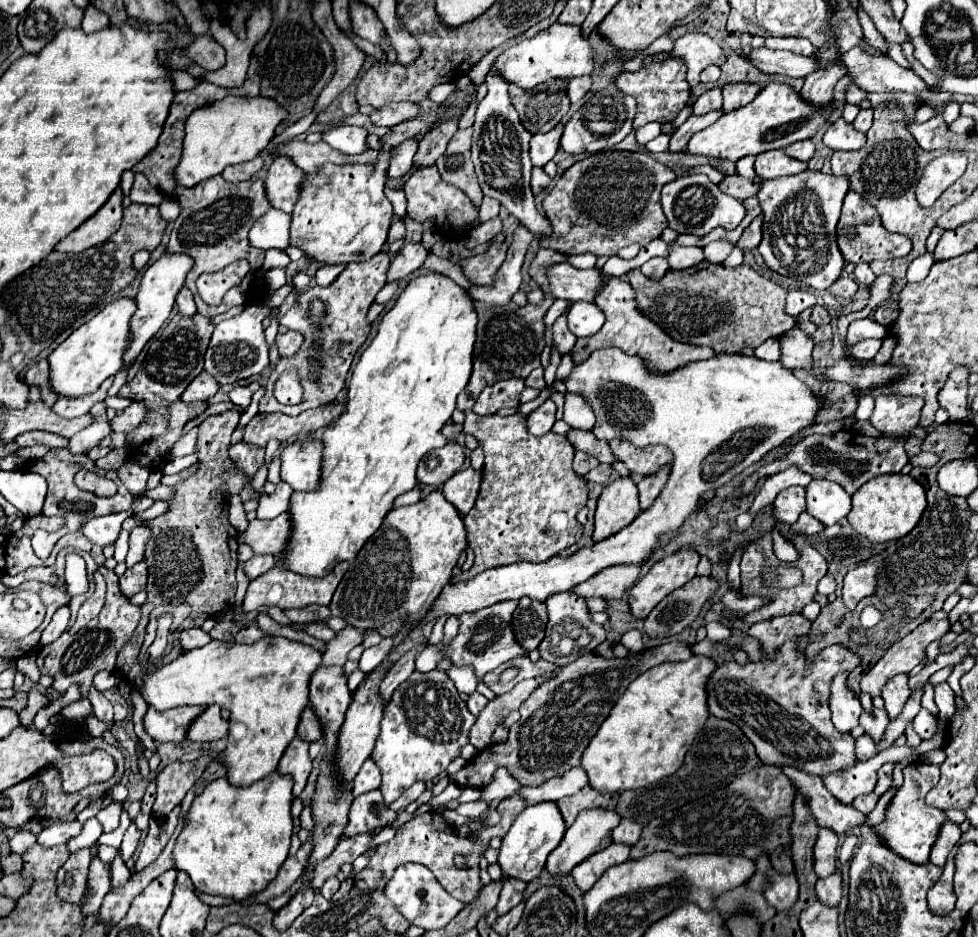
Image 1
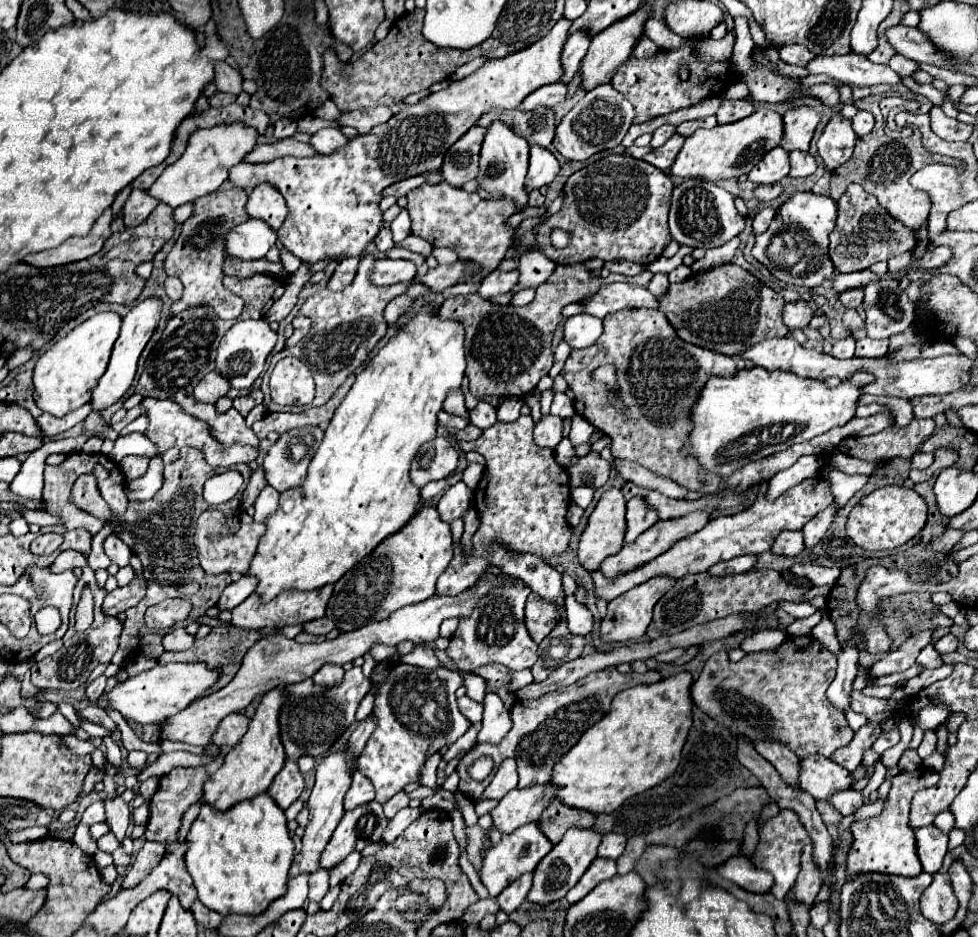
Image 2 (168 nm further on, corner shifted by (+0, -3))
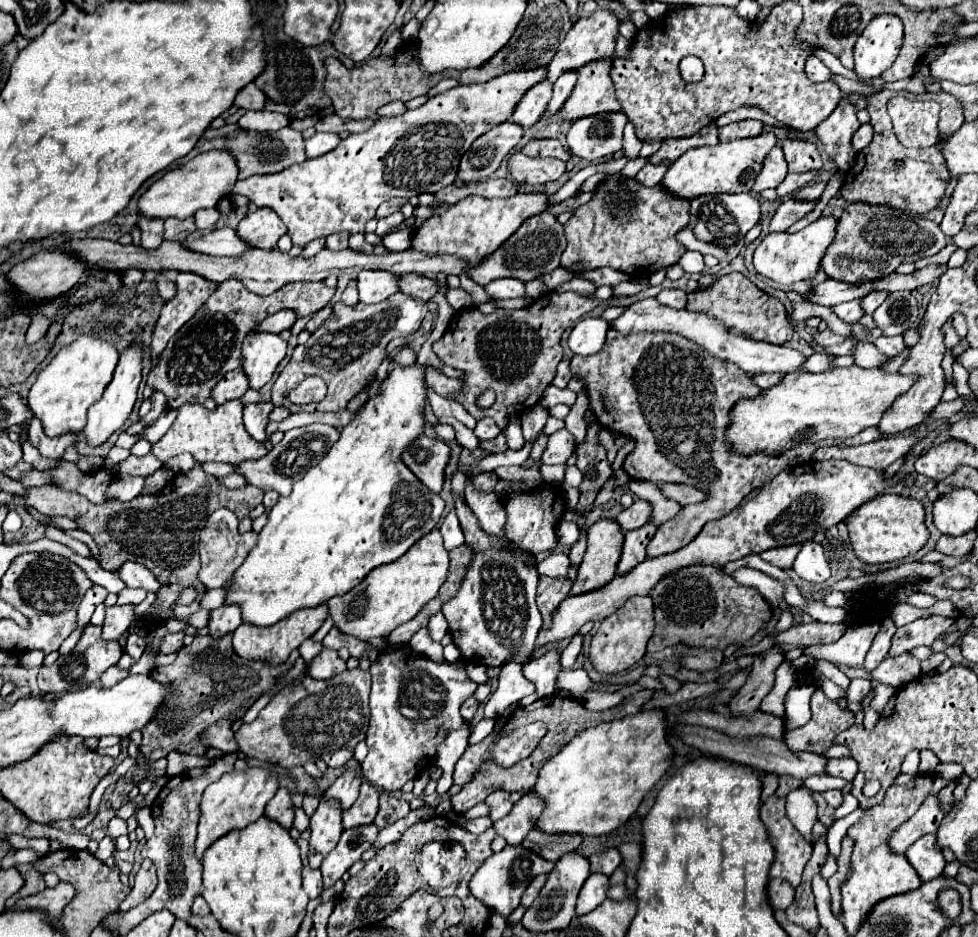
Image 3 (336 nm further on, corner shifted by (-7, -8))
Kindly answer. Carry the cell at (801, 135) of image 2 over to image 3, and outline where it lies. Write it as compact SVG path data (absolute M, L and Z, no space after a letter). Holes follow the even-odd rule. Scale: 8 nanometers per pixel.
M786 138L782 140L782 148L788 162L788 172L804 172L812 168L822 168L822 158L814 142L800 140L800 138Z

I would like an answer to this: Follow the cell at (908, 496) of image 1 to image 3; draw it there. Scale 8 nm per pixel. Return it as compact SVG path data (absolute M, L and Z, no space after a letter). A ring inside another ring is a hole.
M882 494L866 502L850 514L846 524L856 556L868 564L902 560L904 556L918 552L928 540L928 530L924 526L924 506L914 498L898 494Z

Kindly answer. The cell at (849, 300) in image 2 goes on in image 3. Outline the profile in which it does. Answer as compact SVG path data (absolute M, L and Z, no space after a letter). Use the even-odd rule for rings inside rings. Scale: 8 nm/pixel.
M870 292L868 296L864 296L864 298L860 300L860 306L862 306L864 314L872 314L872 312L884 302L886 296L888 296L886 292Z

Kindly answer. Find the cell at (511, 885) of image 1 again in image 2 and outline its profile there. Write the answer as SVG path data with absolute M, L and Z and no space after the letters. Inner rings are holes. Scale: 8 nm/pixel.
M525 873L525 877L519 877L517 881L513 881L499 897L499 905L501 905L501 911L505 911L507 915L511 915L513 911L517 911L517 907L525 901L529 889L531 889L531 879L533 879L533 873Z

